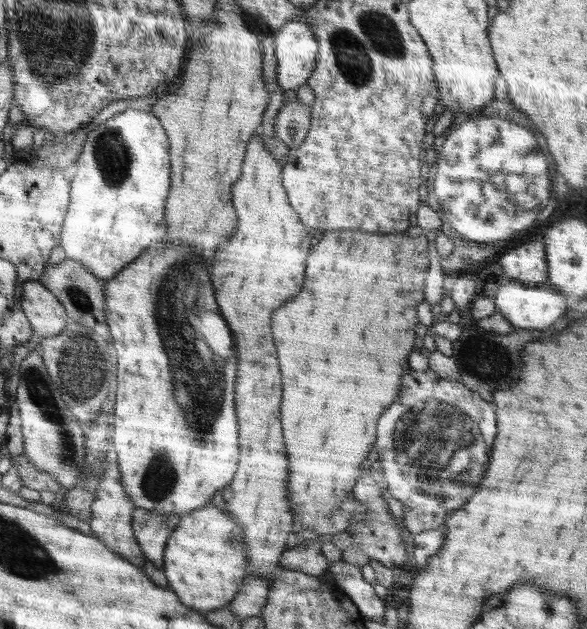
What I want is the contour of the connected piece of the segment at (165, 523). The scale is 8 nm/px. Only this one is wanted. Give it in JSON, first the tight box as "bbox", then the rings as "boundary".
{"bbox":[132,508,180,571],"boundary":[[[134,508],[132,530],[136,542],[155,568],[163,571],[164,550],[180,516],[157,516],[143,508]]]}

